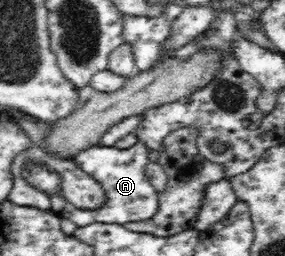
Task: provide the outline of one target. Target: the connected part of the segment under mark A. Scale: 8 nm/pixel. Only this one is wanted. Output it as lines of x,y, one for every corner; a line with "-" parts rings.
138,142
133,147
119,149
114,146
95,147
80,151
74,158
75,165
90,175
104,188
105,203
97,209
78,209
68,207
68,201
51,201
51,210
60,219
69,219
76,227
84,227
91,223
127,224
151,219
158,210
158,192
146,179
148,161
147,147

